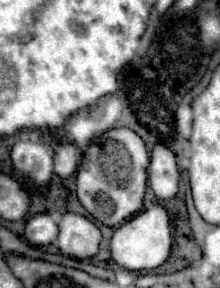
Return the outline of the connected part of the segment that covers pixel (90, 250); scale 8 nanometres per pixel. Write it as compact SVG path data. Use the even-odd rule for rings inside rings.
M67 212L59 222L57 246L63 254L75 258L91 258L97 254L101 244L99 228L85 216Z

